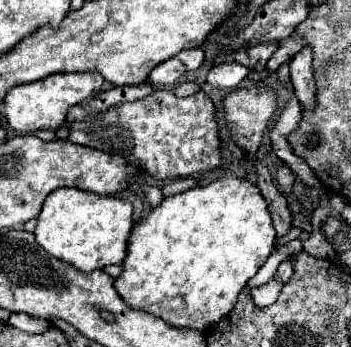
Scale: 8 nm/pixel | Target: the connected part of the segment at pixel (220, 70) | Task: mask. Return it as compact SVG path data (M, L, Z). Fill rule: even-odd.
M223 63L211 67L211 71L207 73L207 83L215 89L229 89L229 87L237 87L241 79L247 77L247 73L249 73L247 67L239 63Z

